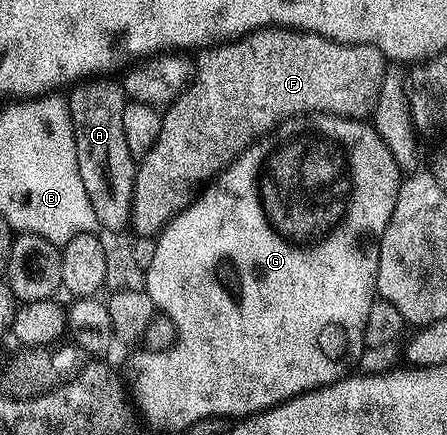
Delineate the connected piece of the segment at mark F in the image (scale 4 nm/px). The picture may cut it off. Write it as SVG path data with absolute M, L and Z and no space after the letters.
M265 26L262 30L253 30L250 34L244 34L242 37L235 38L229 42L219 42L213 46L205 47L199 54L202 55L198 59L195 57L192 62L192 81L169 106L165 107L158 138L148 148L146 154L142 155L136 162L128 226L130 230L131 228L135 230L134 234L139 238L154 238L161 234L163 228L169 224L171 218L175 214L179 214L184 207L190 204L199 187L209 183L220 171L231 166L252 143L257 142L259 138L269 134L277 123L300 114L309 114L311 112L338 114L342 118L369 119L376 108L376 96L380 96L380 80L384 78L384 72L388 65L388 59L370 44L332 42L330 39L319 34L309 34L306 30L292 30L289 26Z

